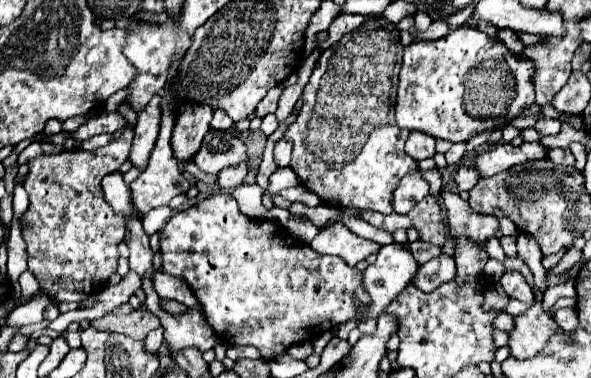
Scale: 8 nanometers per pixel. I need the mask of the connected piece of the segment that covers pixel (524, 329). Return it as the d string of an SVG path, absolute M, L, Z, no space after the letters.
M541 305L515 317L515 329L509 333L509 349L517 359L533 359L555 333L565 333Z

